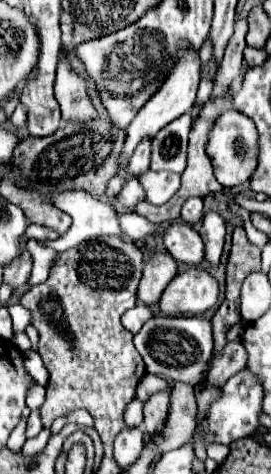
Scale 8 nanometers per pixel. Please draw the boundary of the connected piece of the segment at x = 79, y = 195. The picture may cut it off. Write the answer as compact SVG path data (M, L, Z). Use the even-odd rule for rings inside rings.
M71 189L67 193L47 193L45 195L57 209L61 209L63 213L71 215L73 223L69 227L69 231L65 235L61 235L54 241L38 241L40 244L51 247L55 251L67 251L71 247L77 247L81 241L87 241L87 239L95 239L99 235L123 235L121 233L121 225L119 225L119 217L117 217L117 209L109 203L103 203L99 201L97 197L91 197L91 193L83 191L83 189Z

